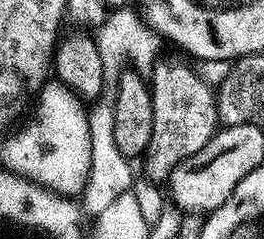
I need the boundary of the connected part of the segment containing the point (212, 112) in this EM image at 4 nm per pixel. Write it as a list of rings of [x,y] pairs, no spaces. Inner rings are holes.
[[[157,61],[152,69],[152,140],[144,155],[145,177],[162,184],[173,175],[174,169],[185,158],[191,158],[219,129],[218,104],[212,87],[200,78],[197,71],[186,62]]]

